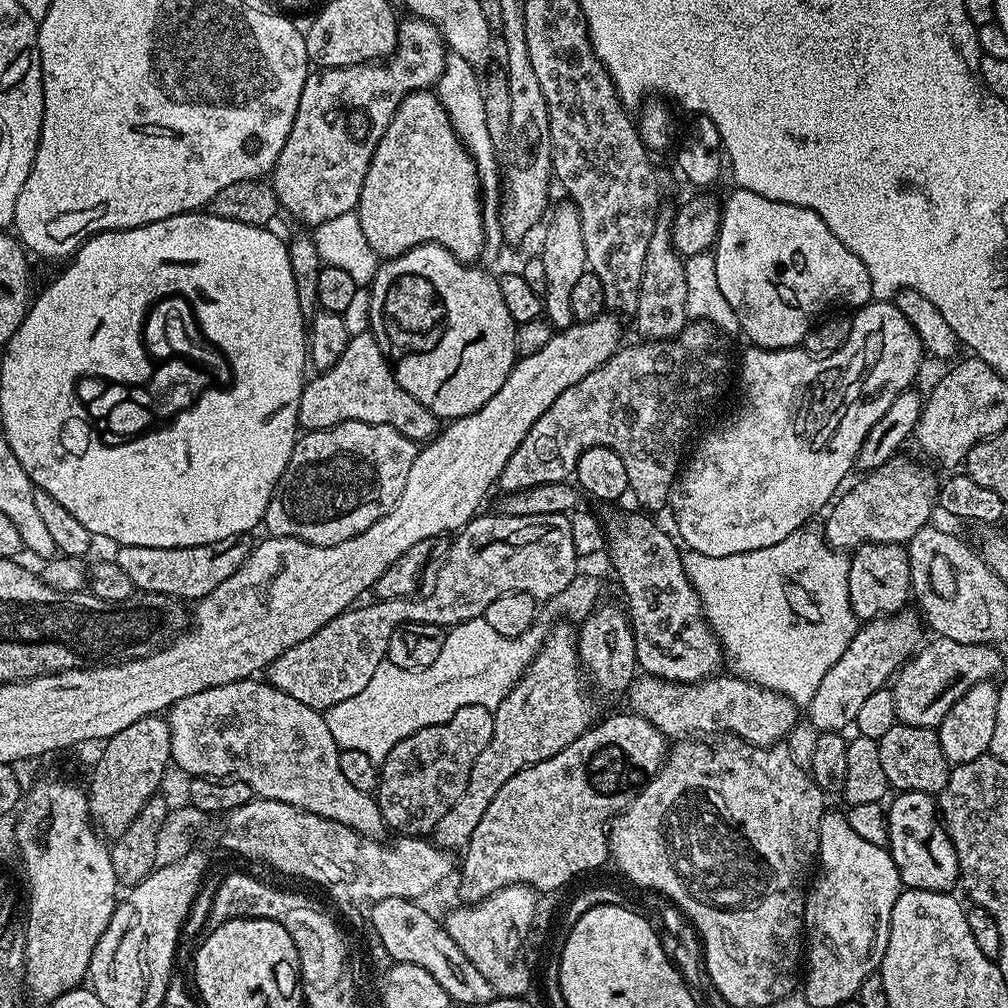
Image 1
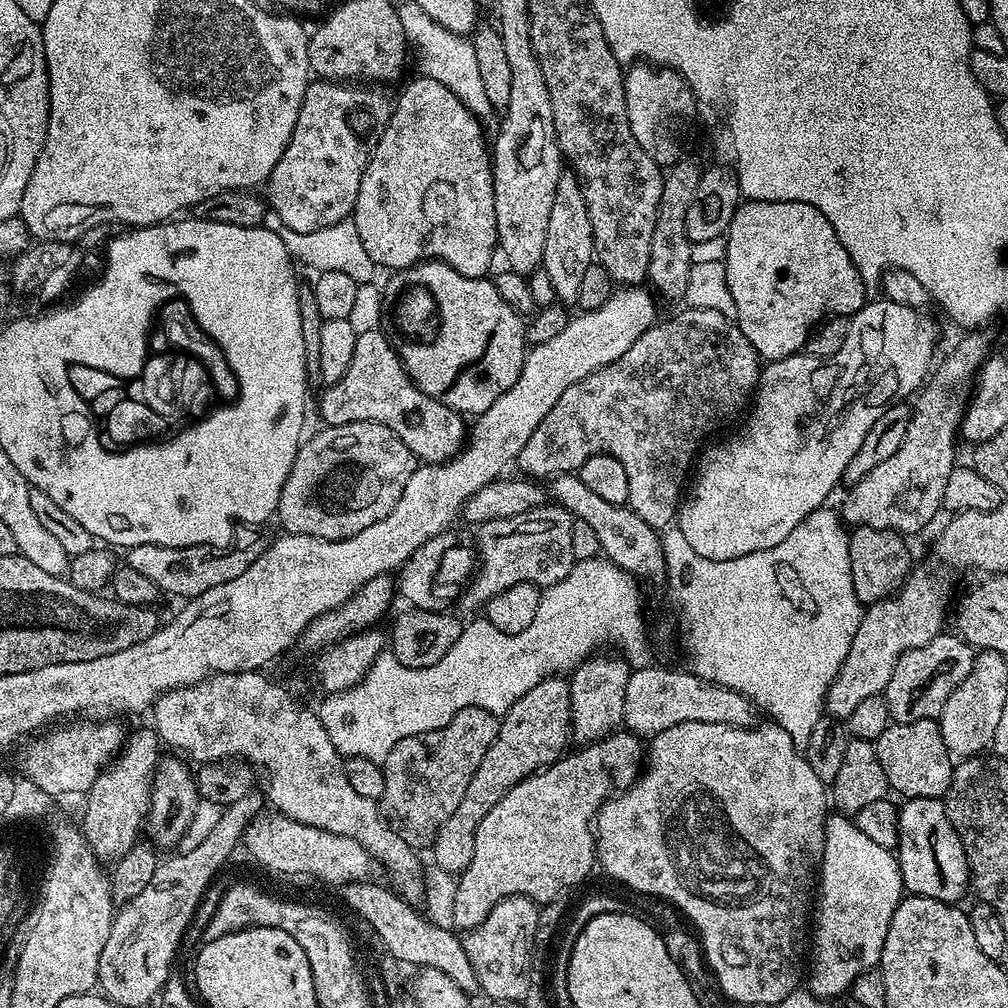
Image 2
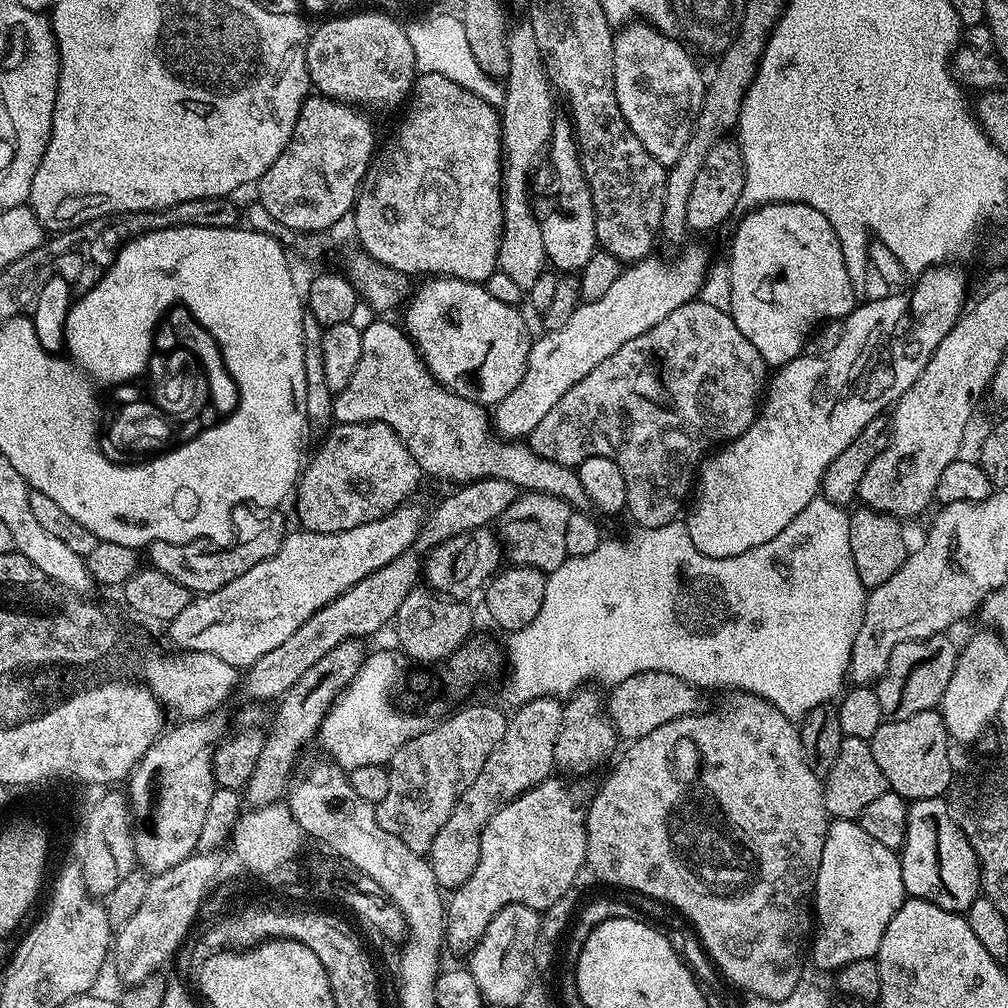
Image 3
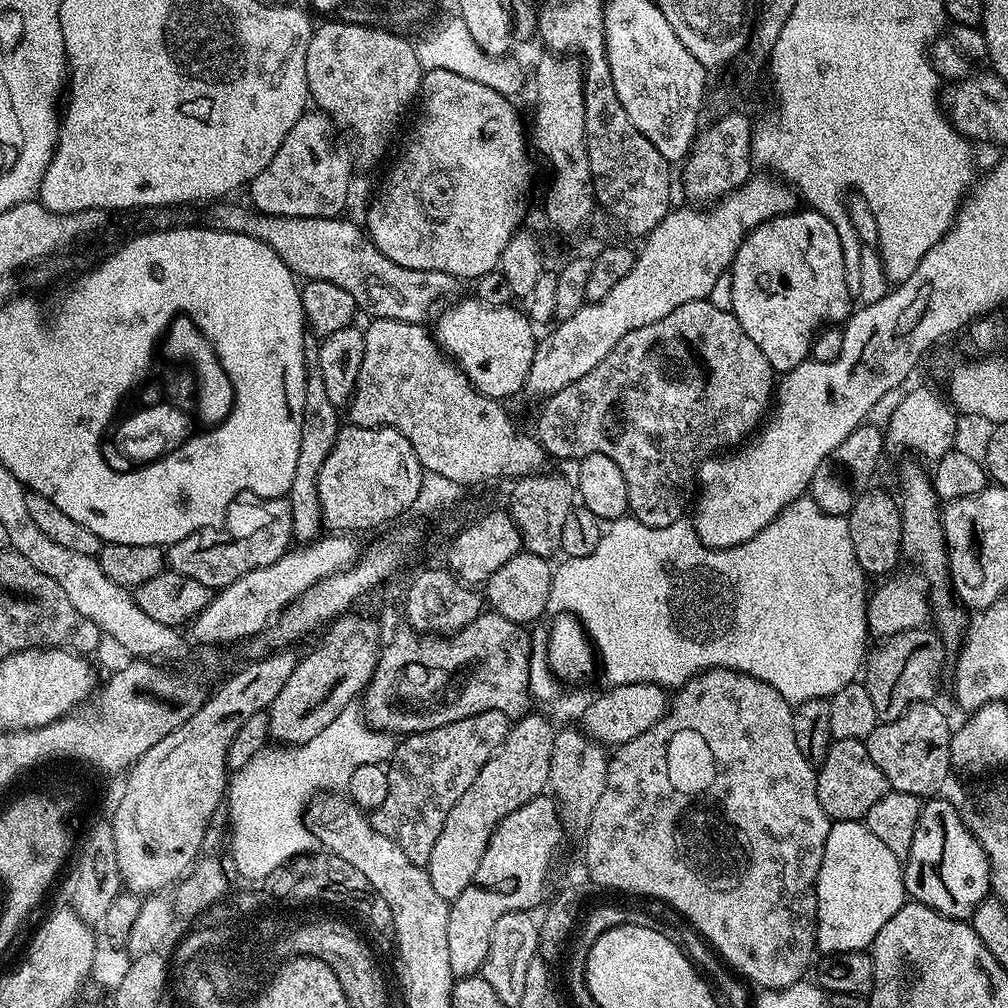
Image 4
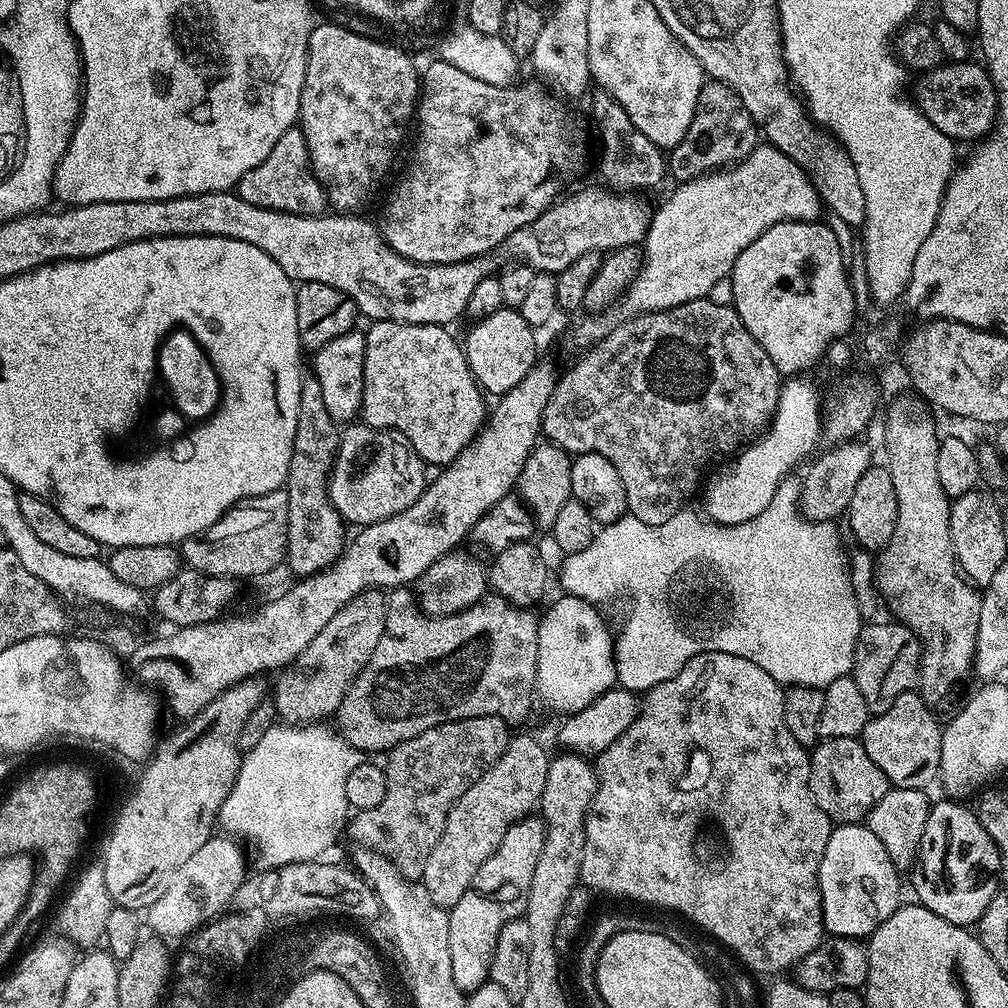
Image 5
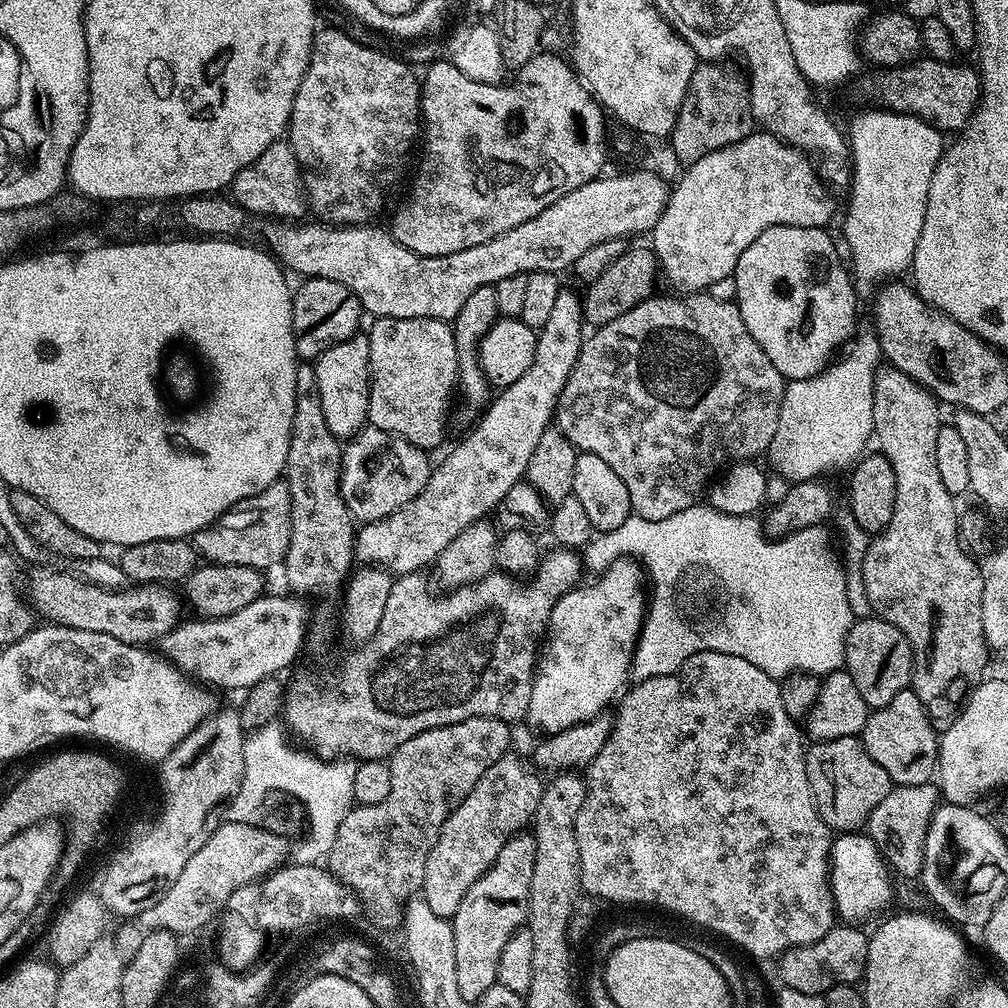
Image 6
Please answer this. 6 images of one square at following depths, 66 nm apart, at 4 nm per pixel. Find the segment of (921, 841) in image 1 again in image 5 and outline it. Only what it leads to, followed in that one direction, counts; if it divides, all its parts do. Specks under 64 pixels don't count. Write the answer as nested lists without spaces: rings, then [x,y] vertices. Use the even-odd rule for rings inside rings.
[[[943,798],[928,809],[922,842],[918,846],[916,863],[910,869],[915,899],[929,908],[938,918],[968,928],[982,918],[990,898],[998,891],[1000,851],[994,846],[990,834],[967,803]]]

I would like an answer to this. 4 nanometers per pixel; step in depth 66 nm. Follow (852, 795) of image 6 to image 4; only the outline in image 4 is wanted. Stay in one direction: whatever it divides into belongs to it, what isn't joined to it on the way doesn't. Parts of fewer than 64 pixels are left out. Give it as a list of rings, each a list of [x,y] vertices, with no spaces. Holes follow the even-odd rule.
[[[833,740],[826,758],[818,765],[816,774],[818,802],[826,810],[829,820],[858,820],[867,817],[870,806],[889,792],[888,779],[878,770],[864,740]]]

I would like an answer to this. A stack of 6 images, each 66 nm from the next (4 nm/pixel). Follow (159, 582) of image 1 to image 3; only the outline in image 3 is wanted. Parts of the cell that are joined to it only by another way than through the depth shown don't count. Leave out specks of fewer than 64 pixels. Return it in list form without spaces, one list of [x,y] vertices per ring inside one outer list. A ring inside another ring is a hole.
[[[241,506],[232,511],[232,531],[234,539],[227,548],[214,550],[207,540],[191,540],[185,544],[178,542],[154,542],[147,545],[147,563],[157,568],[166,578],[180,582],[193,594],[203,594],[222,590],[226,582],[234,582],[250,566],[258,566],[258,562],[266,562],[282,546],[286,535],[284,520],[276,510],[257,510],[251,506]]]

